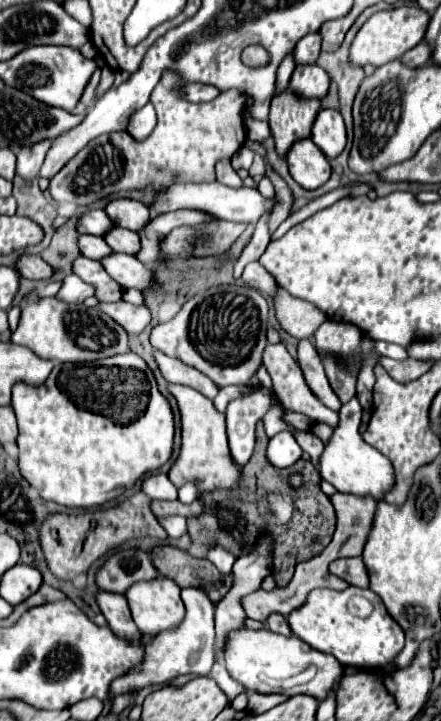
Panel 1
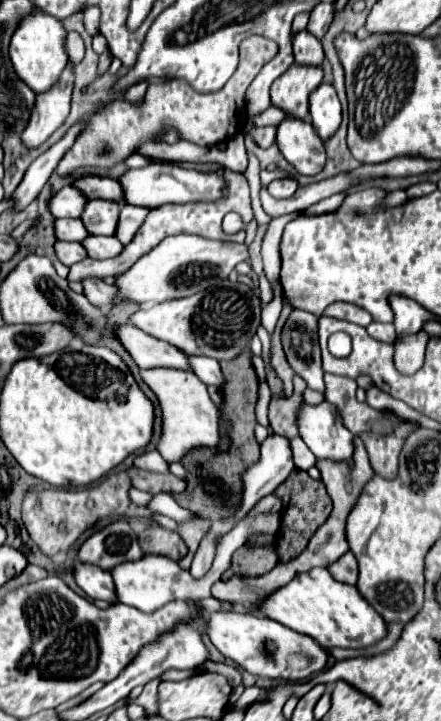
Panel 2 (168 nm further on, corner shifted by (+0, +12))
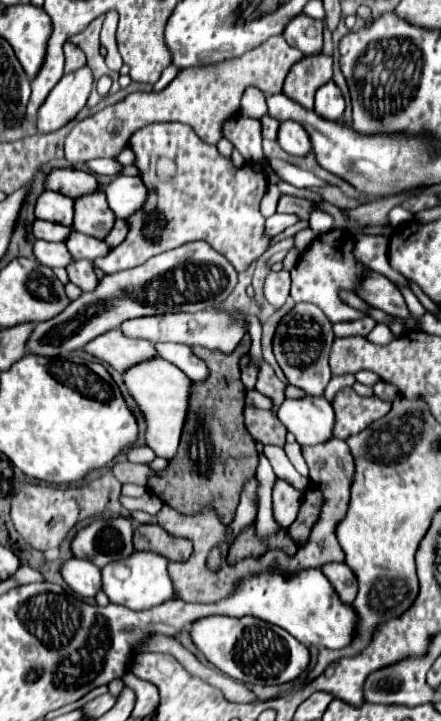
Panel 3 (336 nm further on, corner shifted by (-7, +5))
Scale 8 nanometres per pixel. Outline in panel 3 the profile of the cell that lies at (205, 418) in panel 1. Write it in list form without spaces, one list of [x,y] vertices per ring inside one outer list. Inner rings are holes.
[[[157,357],[147,363],[139,363],[123,373],[123,381],[127,383],[129,393],[135,397],[139,409],[145,413],[147,419],[147,445],[155,451],[157,457],[173,459],[177,453],[177,447],[181,443],[181,433],[187,421],[191,393],[193,393],[193,381],[179,371],[173,363]]]

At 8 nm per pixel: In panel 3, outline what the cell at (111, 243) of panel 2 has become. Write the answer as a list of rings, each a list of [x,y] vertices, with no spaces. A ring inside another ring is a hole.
[[[77,231],[75,235],[71,235],[71,239],[67,239],[67,249],[75,259],[89,259],[89,261],[105,257],[109,253],[109,247],[105,241],[89,235],[79,235]]]

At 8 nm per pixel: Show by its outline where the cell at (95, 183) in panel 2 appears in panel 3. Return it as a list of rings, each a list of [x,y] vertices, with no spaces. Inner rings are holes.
[[[67,167],[67,169],[51,171],[51,175],[47,177],[47,189],[77,199],[77,197],[89,195],[89,193],[101,191],[101,185],[93,173],[85,173],[85,171]]]

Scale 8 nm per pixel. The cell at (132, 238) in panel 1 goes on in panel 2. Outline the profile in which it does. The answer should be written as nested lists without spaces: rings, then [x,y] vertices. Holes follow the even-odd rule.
[[[88,200],[88,208],[84,208],[84,216],[80,216],[84,228],[90,234],[112,236],[116,232],[120,214],[120,204],[110,200]]]

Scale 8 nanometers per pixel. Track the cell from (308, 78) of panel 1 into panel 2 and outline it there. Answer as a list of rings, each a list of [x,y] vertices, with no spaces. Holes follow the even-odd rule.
[[[302,30],[298,34],[294,34],[292,38],[292,46],[294,46],[294,58],[296,64],[314,64],[320,66],[324,60],[324,52],[322,52],[322,44],[316,36],[312,36],[310,32]]]

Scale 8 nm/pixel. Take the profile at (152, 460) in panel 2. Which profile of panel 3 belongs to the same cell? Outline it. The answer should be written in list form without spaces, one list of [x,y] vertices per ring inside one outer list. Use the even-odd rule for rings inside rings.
[[[131,447],[127,451],[127,457],[131,463],[141,463],[141,465],[149,465],[155,459],[155,453],[149,447]]]

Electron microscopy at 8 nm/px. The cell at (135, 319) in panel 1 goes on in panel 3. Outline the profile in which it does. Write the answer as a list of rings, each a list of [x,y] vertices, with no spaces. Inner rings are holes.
[[[87,259],[71,263],[71,267],[67,267],[67,273],[69,273],[71,283],[81,287],[81,291],[95,291],[97,283],[99,283],[99,279],[93,271],[93,263]]]

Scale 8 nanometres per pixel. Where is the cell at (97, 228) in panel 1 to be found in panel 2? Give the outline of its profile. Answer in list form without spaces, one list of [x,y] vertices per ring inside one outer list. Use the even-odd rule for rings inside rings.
[[[64,186],[62,190],[58,190],[48,202],[48,210],[52,210],[54,218],[80,218],[84,206],[86,196],[72,186]]]

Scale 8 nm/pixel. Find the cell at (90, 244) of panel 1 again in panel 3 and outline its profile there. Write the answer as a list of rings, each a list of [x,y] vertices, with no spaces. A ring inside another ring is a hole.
[[[35,221],[33,223],[33,233],[37,239],[43,239],[43,241],[61,241],[65,243],[71,235],[71,227],[63,227],[59,223],[49,223],[49,221]]]

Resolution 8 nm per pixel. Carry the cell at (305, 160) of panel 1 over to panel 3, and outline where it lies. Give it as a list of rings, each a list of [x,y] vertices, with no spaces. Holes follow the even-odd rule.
[[[295,121],[281,123],[277,143],[281,145],[283,151],[287,151],[289,155],[295,155],[295,157],[305,157],[311,153],[311,139],[309,139],[307,131]]]

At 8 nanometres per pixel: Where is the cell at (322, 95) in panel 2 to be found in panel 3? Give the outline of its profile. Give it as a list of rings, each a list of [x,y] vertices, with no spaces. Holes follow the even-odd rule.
[[[333,81],[325,83],[315,95],[315,113],[323,119],[339,121],[343,111],[345,111],[345,99],[343,99],[339,87]]]

